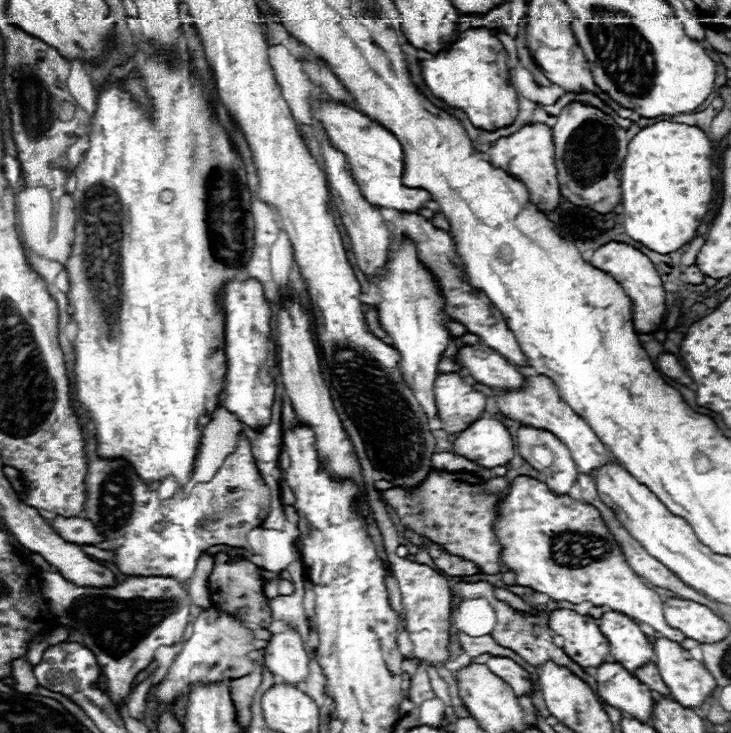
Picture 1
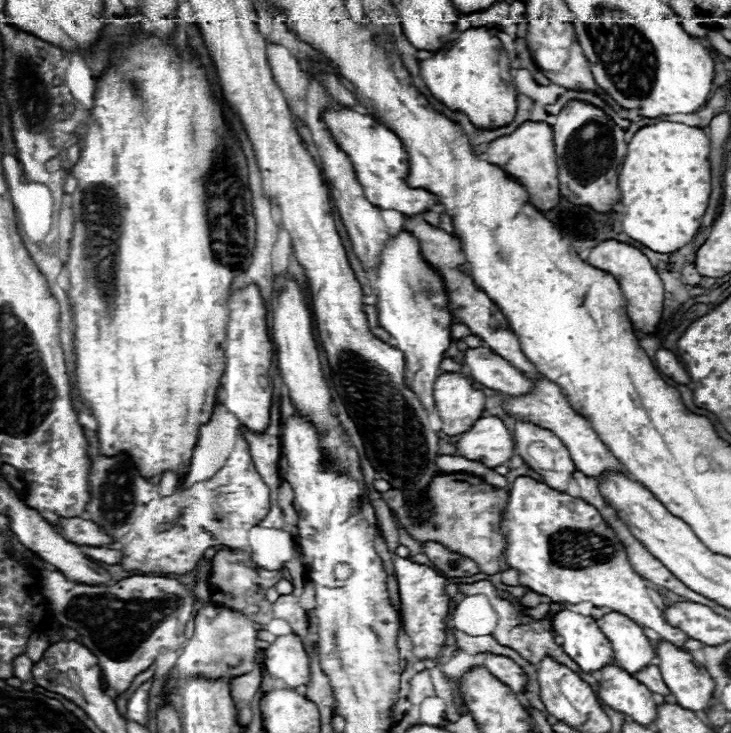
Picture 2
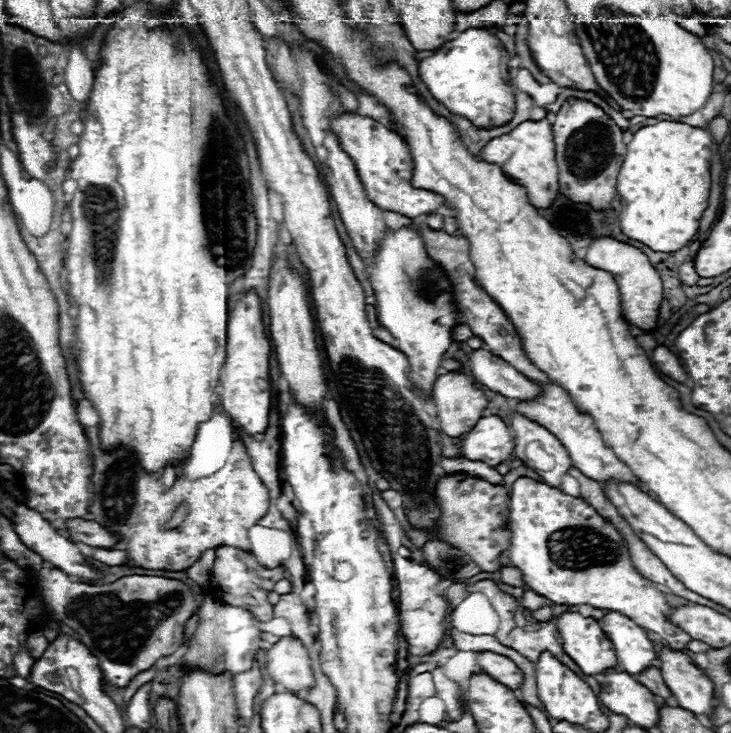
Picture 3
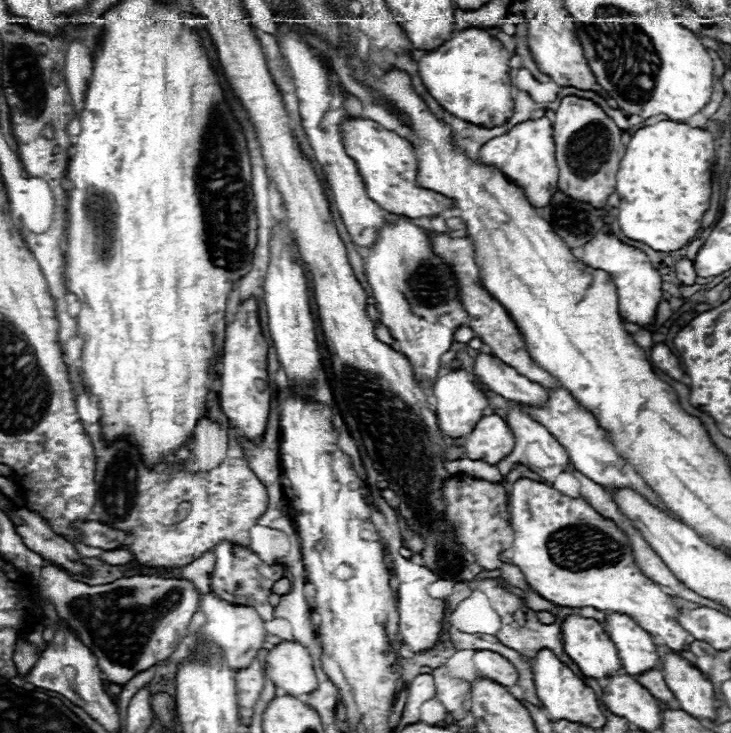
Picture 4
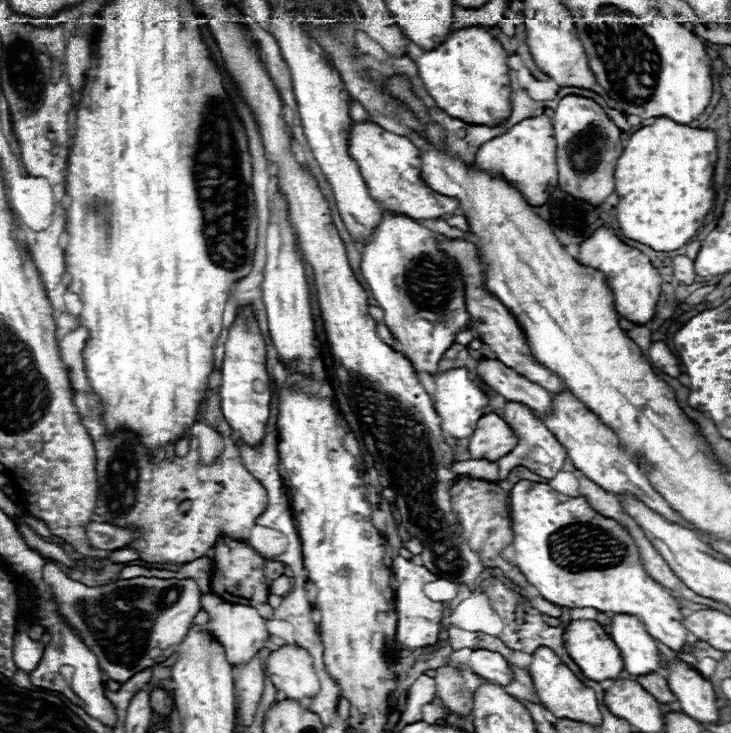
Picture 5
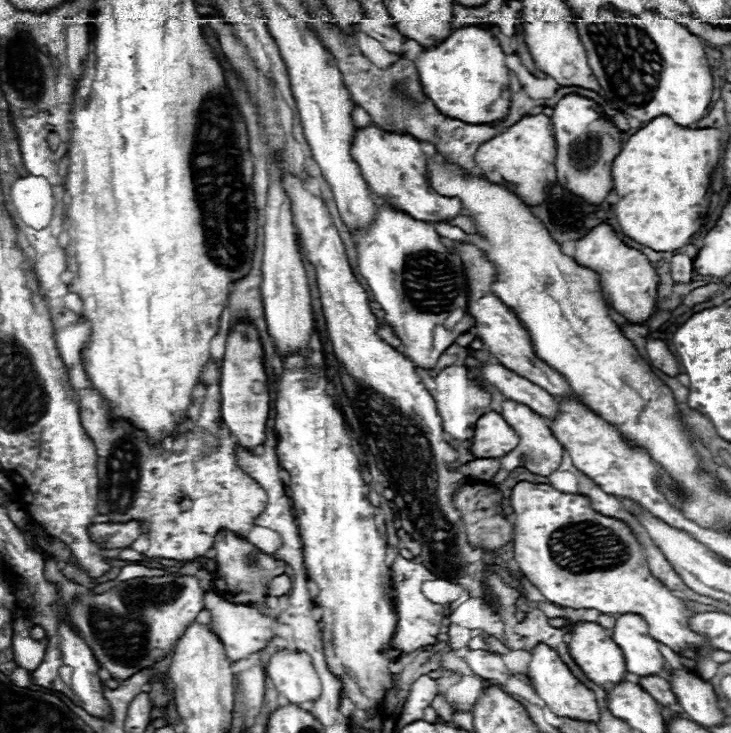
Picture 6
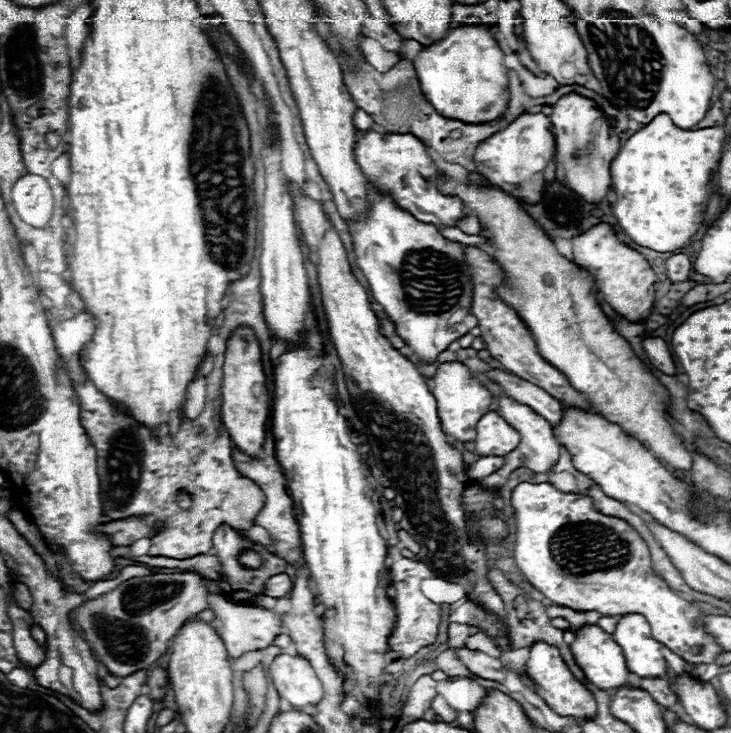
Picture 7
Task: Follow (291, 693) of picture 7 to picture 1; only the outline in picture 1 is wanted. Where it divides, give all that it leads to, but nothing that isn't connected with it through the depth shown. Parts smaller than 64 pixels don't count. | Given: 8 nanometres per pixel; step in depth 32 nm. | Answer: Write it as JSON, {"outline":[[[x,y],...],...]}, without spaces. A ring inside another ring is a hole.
{"outline":[[[292,628],[284,634],[274,634],[264,648],[264,664],[268,670],[290,686],[298,686],[306,680],[308,662],[310,658],[302,646],[300,634]]]}

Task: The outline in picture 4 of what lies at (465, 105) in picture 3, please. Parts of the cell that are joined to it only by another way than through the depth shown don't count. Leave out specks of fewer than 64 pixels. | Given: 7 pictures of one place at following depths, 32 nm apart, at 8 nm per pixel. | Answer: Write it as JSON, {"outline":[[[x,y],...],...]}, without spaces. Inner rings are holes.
{"outline":[[[484,28],[460,30],[456,32],[454,38],[446,40],[442,46],[438,46],[436,50],[428,52],[418,60],[418,74],[426,90],[446,112],[450,112],[456,118],[468,120],[470,124],[488,124],[488,128],[492,128],[492,124],[504,124],[504,120],[512,116],[514,102],[512,102],[512,84],[508,72],[510,72],[508,51],[504,50],[500,40],[490,36]]]}

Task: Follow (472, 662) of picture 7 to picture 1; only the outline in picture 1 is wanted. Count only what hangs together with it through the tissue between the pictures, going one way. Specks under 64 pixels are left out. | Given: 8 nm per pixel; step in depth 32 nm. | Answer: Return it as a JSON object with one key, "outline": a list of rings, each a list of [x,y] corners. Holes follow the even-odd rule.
{"outline":[[[490,656],[490,660],[486,662],[488,668],[498,676],[502,678],[512,690],[516,696],[524,696],[530,692],[532,688],[532,682],[530,682],[530,676],[528,672],[518,666],[514,660],[510,658],[502,658],[502,656]]]}

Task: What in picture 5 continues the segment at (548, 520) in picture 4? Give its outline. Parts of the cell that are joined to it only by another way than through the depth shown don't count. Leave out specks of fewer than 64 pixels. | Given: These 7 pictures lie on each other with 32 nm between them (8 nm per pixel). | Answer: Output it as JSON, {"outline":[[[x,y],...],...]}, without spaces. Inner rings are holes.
{"outline":[[[520,480],[514,484],[510,492],[510,508],[514,528],[514,564],[548,602],[566,608],[596,608],[598,612],[606,614],[638,616],[652,638],[660,640],[674,652],[692,654],[692,644],[700,642],[700,638],[684,628],[684,608],[678,604],[678,598],[674,598],[662,584],[648,576],[640,562],[638,548],[624,526],[592,510],[584,496],[572,498],[560,494],[548,484],[538,484],[530,480]]]}

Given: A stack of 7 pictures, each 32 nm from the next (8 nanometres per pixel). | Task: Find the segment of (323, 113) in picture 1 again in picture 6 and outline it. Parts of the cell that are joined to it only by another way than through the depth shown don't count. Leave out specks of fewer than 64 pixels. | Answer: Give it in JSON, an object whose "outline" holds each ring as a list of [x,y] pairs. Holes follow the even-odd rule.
{"outline":[[[374,126],[356,128],[352,156],[360,164],[360,172],[370,186],[370,190],[388,200],[396,210],[410,214],[422,222],[450,222],[462,212],[462,202],[438,194],[428,178],[426,154],[420,148],[420,142],[410,134],[390,134]]]}

